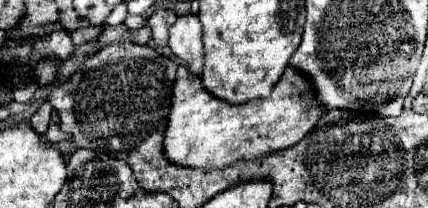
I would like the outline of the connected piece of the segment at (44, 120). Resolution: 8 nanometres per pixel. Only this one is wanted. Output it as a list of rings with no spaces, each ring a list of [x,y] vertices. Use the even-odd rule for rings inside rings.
[[[44,101],[44,103],[40,105],[40,109],[38,109],[38,111],[32,115],[32,119],[30,119],[32,127],[34,127],[38,133],[44,133],[46,127],[48,127],[50,115],[52,115],[52,105],[50,105],[48,101]]]

